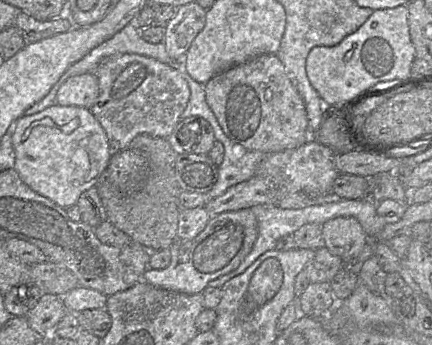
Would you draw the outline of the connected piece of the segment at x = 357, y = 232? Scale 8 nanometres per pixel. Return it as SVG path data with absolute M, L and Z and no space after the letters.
M337 217L321 225L324 247L346 263L353 263L368 242L368 235L354 217Z

